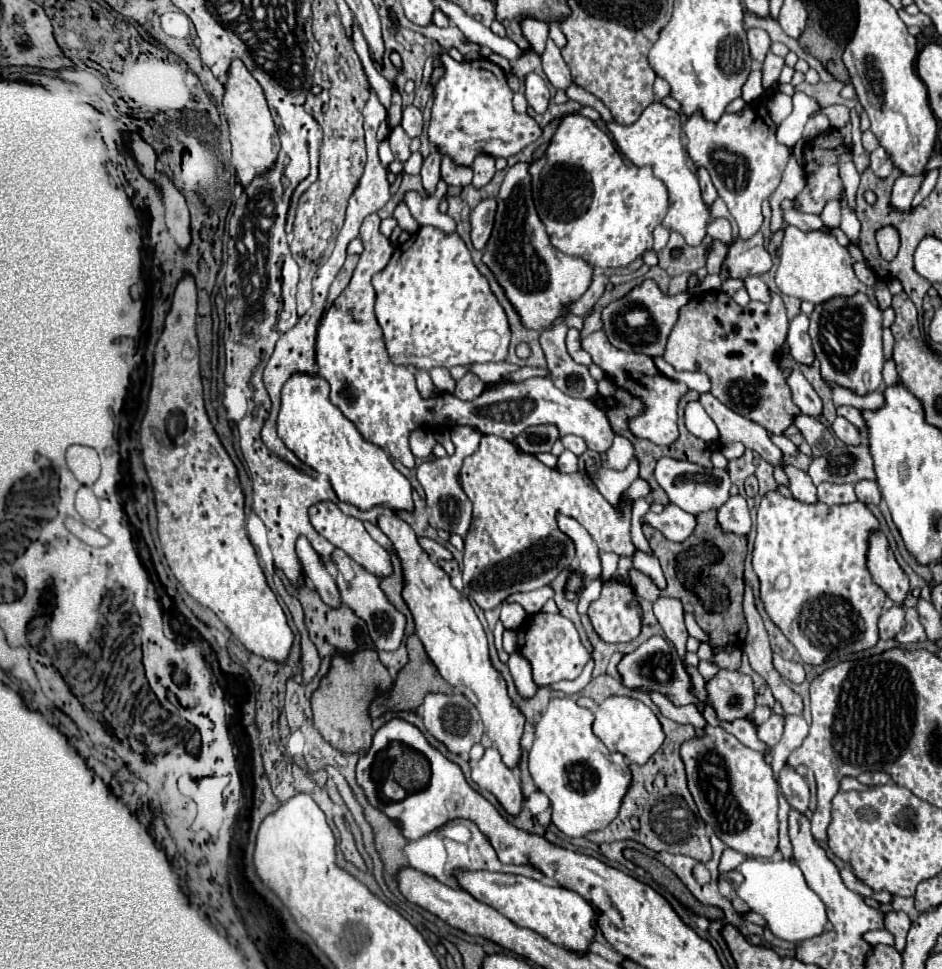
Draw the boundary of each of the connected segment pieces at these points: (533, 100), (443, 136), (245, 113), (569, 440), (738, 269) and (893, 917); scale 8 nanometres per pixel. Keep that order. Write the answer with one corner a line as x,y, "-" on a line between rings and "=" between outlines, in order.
528,74
526,76
526,100
528,104
538,112
544,114
548,108
548,100
550,100
550,92
544,84
544,80
538,74
=
448,54
442,56
444,62
444,76
438,80
434,86
434,106
432,106
432,120
430,120
430,142
434,148
438,148
442,154
448,154
454,158
456,164
462,166
472,166
472,160
480,152
488,152
492,156
502,156
508,158
512,154
518,154
522,148
532,144
542,136
542,128
536,124
536,120
528,114
516,114
512,110
512,90
506,84
506,74
502,72
500,66
492,64
486,58
478,58
472,62
456,62
=
232,60
222,104
228,126
230,126
232,164
240,178
240,184
246,186
250,184
250,180
254,180
254,176
262,176
262,172
268,172
270,168
274,168
274,160
278,158
280,138
278,138
276,124
270,116
262,86
246,70
246,66
240,60
=
568,434
568,436
562,436
560,440
562,440
564,448
566,448
566,450
570,450
570,452
574,452
576,456
582,456
582,454
586,452
586,442
584,442
580,436
=
754,234
750,240
738,238
720,268
720,278
746,278
746,276
758,276
772,266
772,256
762,248
762,234
=
886,912
884,928
894,936
896,950
902,952
905,948
908,930
910,930
910,918
904,912

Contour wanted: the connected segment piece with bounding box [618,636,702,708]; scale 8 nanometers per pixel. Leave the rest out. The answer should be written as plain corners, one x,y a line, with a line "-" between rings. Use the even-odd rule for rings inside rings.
652,636
644,644
640,644
634,652
628,652
622,656
618,662
618,674
622,676
622,684
640,690
640,692
660,692
664,694
674,706
684,706
684,704
696,704
702,708
702,704
696,700
696,696
690,694
690,676
686,674
676,648
666,642
662,636

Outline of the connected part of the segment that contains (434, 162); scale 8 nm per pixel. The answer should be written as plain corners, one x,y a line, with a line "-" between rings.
432,150
430,156
424,160
422,170
420,170
422,184
424,184
424,190
428,194
432,194
436,190
436,184
440,180
440,160
442,160
442,154
438,150

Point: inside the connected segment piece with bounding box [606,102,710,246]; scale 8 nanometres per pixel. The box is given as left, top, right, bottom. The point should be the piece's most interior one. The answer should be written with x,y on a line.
653,140

